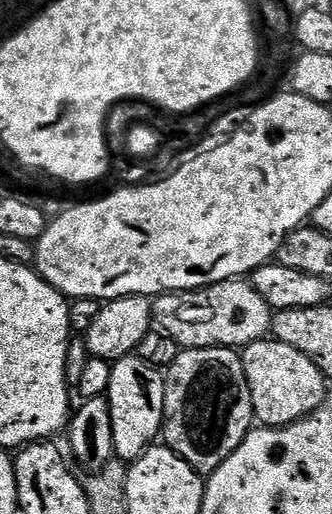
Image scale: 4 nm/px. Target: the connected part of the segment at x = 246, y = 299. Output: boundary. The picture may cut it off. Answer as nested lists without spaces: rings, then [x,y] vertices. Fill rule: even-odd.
[[[244,278],[219,281],[194,291],[158,295],[152,300],[153,322],[169,335],[178,348],[231,347],[244,349],[248,343],[266,338],[273,326],[274,311]]]

